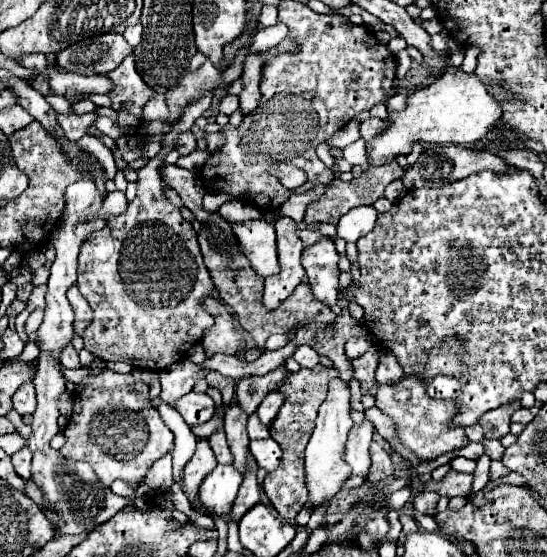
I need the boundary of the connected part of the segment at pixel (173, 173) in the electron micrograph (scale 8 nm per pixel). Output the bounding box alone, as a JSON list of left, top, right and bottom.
[163,165,209,223]

